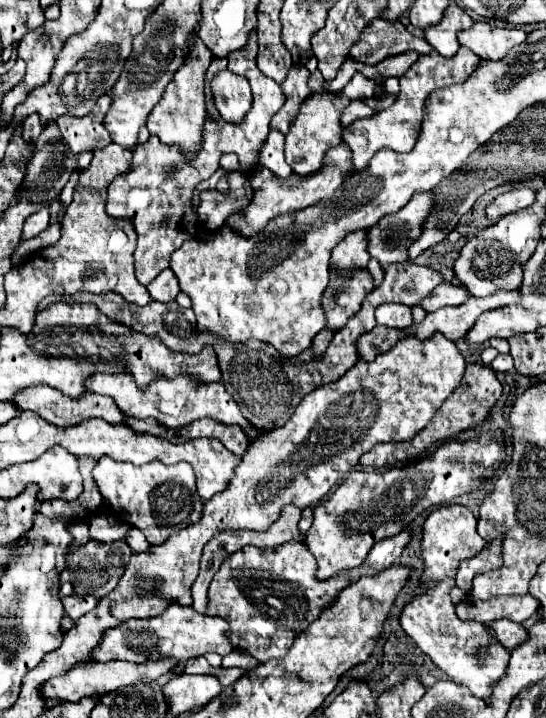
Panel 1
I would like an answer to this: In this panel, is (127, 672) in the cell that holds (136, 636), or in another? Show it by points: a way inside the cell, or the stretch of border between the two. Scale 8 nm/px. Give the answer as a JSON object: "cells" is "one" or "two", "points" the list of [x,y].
{"cells":"two","points":[[96,662],[109,662],[120,659],[133,663],[146,663],[148,660],[162,658],[175,658],[184,662]]}

